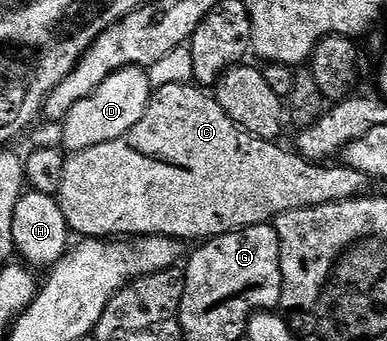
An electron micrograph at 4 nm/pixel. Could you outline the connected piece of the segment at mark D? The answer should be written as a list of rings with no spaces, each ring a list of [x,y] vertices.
[[[124,68],[111,74],[103,82],[99,82],[99,86],[95,86],[95,90],[87,94],[87,98],[79,98],[79,102],[75,102],[71,110],[67,110],[64,120],[60,121],[62,126],[60,147],[66,153],[72,154],[91,150],[91,146],[103,146],[103,142],[115,142],[115,138],[123,138],[123,134],[127,134],[127,130],[131,130],[131,126],[135,126],[139,118],[143,118],[154,91],[155,89],[149,85],[149,73],[144,68]]]

